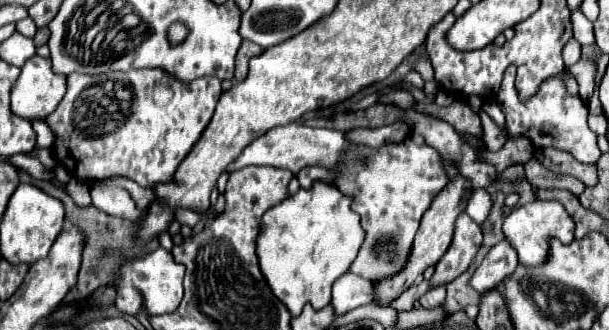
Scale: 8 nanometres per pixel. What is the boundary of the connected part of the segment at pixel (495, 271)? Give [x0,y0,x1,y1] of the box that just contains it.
[468,240,518,296]

